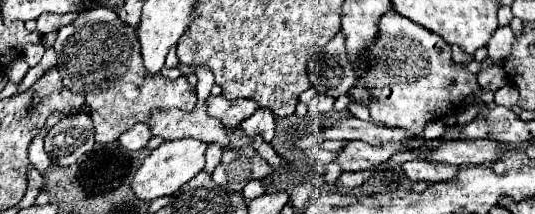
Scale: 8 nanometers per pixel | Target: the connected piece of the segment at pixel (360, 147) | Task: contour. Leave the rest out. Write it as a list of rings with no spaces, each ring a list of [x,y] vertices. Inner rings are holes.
[[[347,141],[343,149],[339,149],[335,163],[343,171],[365,171],[373,165],[379,165],[401,151],[401,143],[387,143],[381,147],[373,147],[365,141]]]

